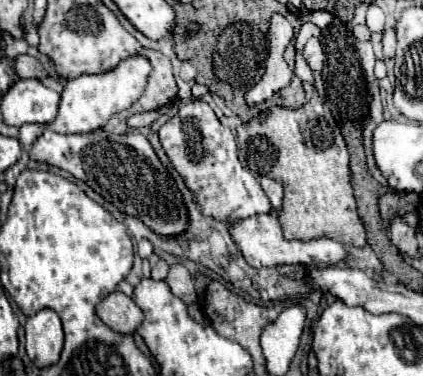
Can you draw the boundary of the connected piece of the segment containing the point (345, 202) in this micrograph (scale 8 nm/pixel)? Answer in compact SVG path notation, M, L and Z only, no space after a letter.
M313 93L313 97L299 109L273 107L263 115L255 117L251 123L241 125L237 129L237 147L239 147L239 155L245 159L249 169L255 165L255 169L259 169L261 175L267 175L285 187L283 209L279 213L279 223L285 239L311 241L319 237L329 237L343 245L355 245L355 247L367 245L365 227L357 215L357 205L353 197L349 153L337 121L333 119L331 111L325 107L323 99L317 93Z

